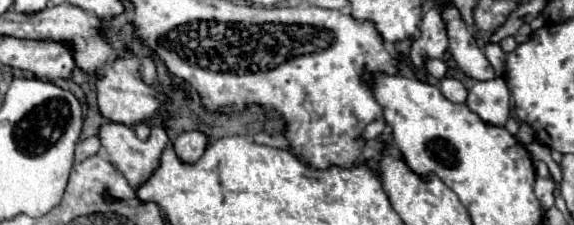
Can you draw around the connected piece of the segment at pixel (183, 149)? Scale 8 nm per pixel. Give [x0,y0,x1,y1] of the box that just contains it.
[173,131,209,163]

